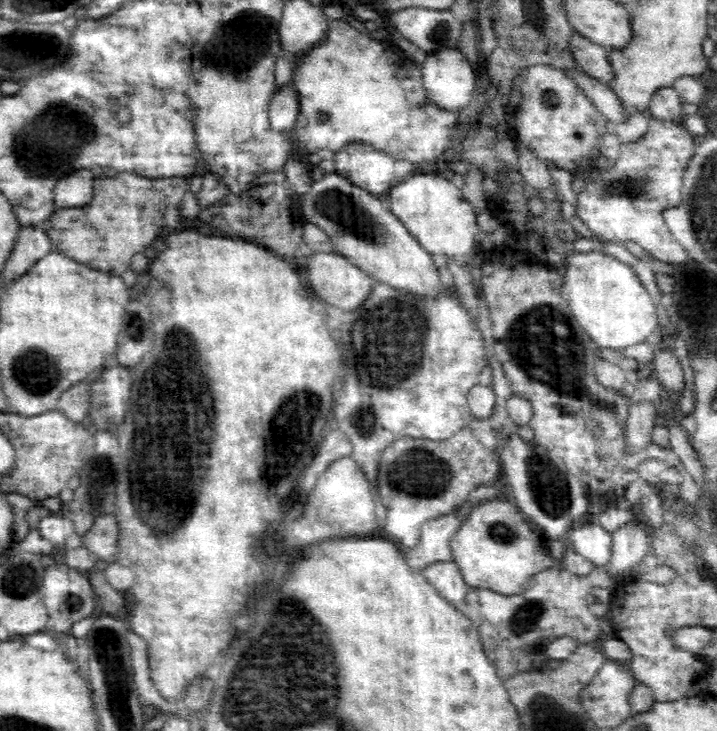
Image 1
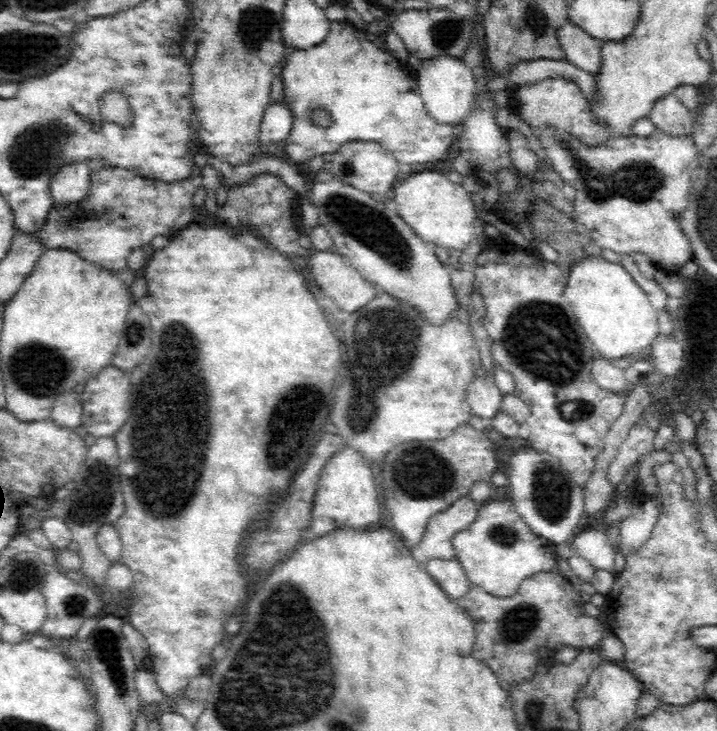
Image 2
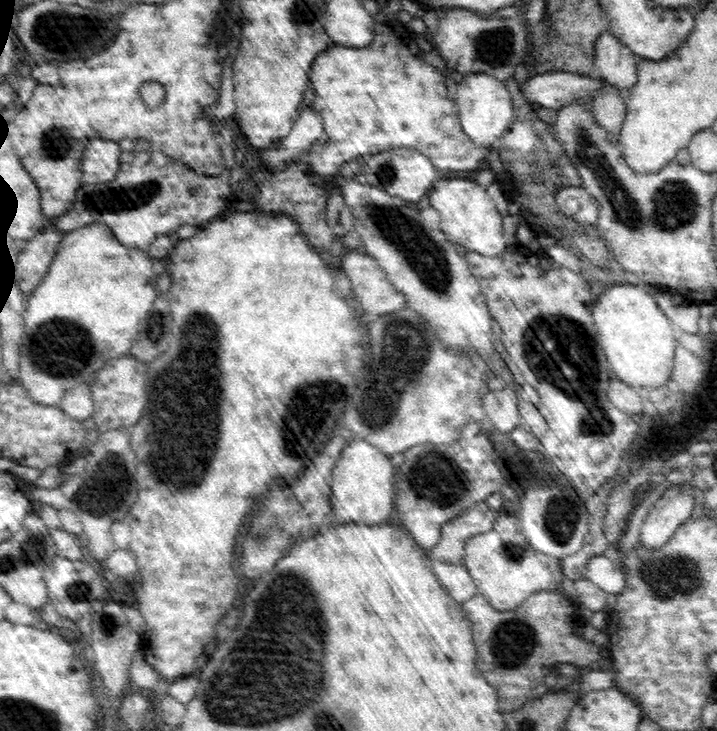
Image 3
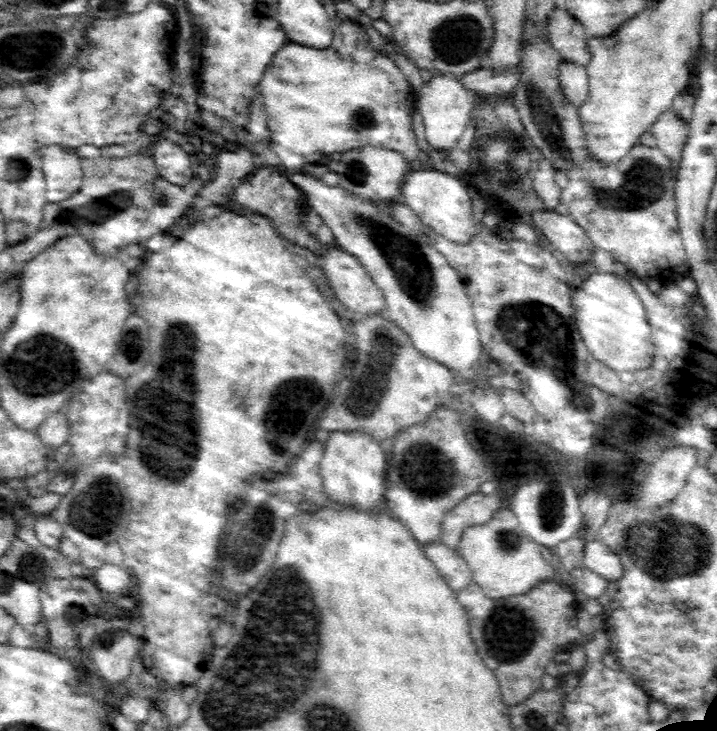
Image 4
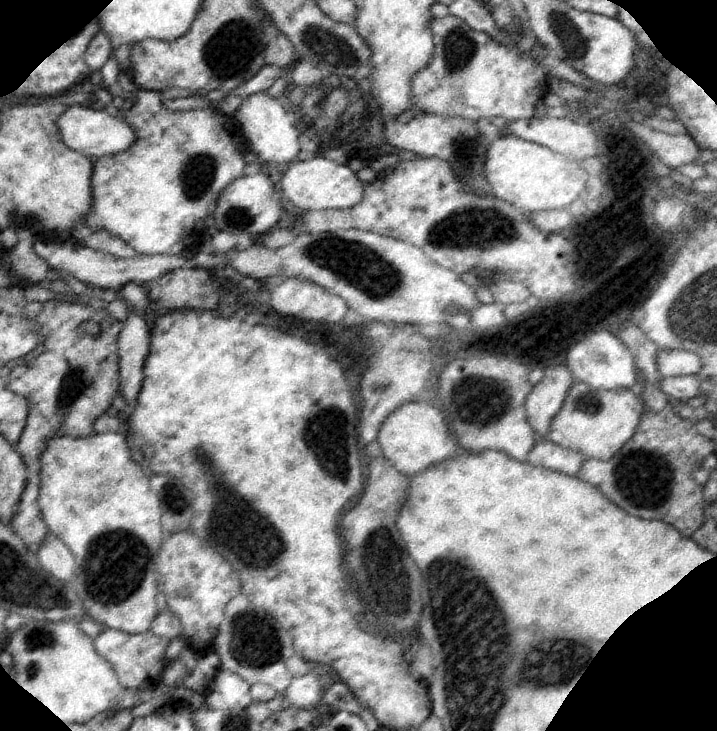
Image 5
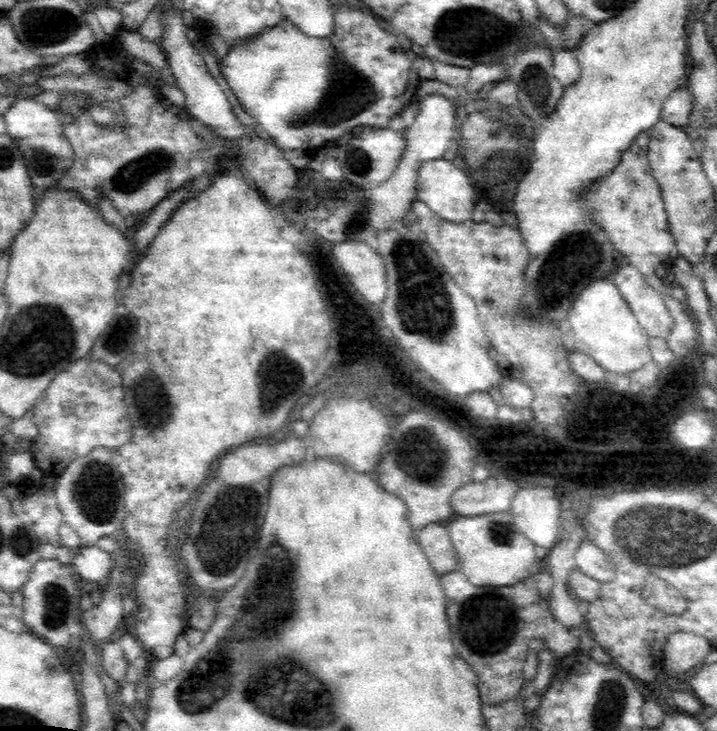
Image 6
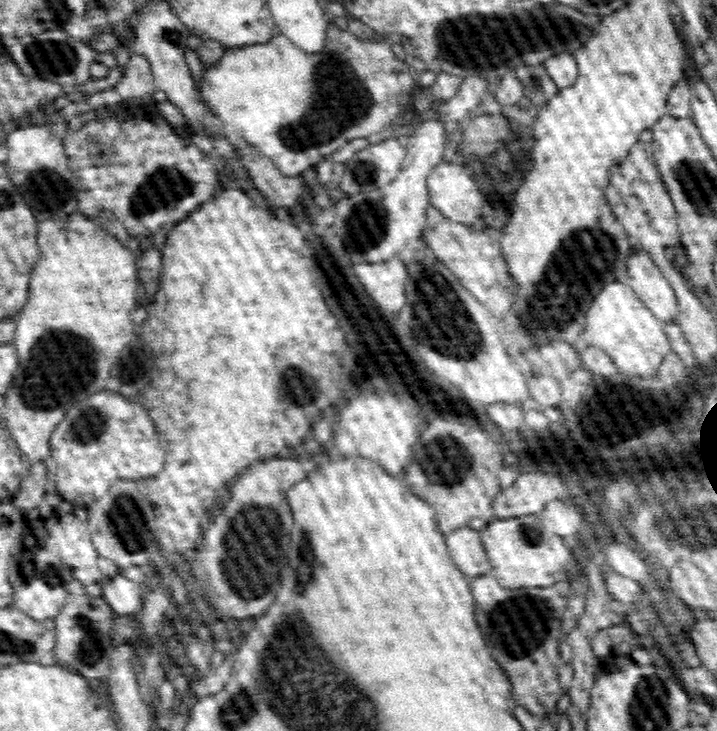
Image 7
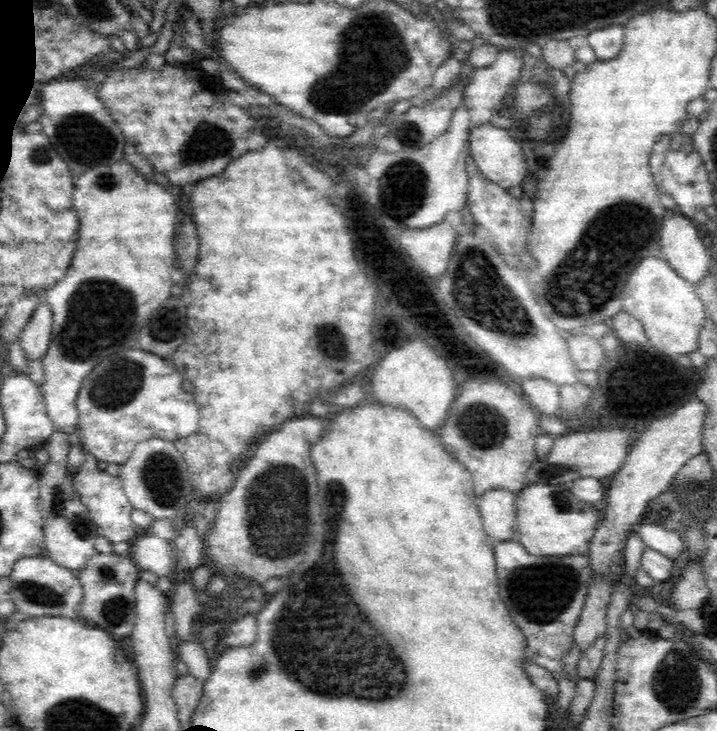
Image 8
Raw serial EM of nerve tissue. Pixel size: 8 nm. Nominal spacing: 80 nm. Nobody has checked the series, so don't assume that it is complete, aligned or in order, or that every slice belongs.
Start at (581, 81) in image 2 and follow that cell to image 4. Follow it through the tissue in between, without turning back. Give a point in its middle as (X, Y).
(489, 86)

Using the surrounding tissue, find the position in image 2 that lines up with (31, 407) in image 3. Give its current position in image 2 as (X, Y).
(15, 428)

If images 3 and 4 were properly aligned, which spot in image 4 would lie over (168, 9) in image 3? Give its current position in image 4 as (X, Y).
(124, 22)

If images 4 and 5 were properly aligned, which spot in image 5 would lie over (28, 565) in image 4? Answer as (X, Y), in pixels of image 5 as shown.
(232, 730)

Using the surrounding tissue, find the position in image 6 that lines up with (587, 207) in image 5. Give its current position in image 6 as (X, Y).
(625, 381)

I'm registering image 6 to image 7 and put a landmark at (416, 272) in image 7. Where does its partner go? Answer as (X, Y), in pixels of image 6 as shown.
(405, 264)

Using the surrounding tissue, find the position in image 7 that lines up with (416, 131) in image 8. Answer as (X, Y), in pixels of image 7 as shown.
(375, 168)

